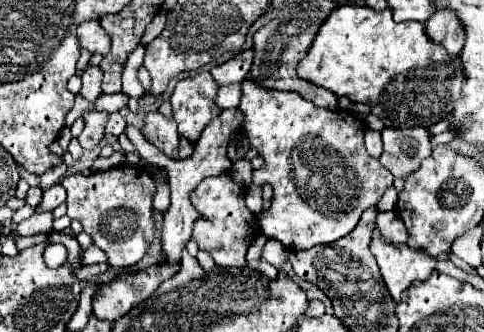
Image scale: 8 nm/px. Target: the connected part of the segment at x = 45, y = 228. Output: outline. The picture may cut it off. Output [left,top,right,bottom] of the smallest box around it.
[16,212,54,236]

